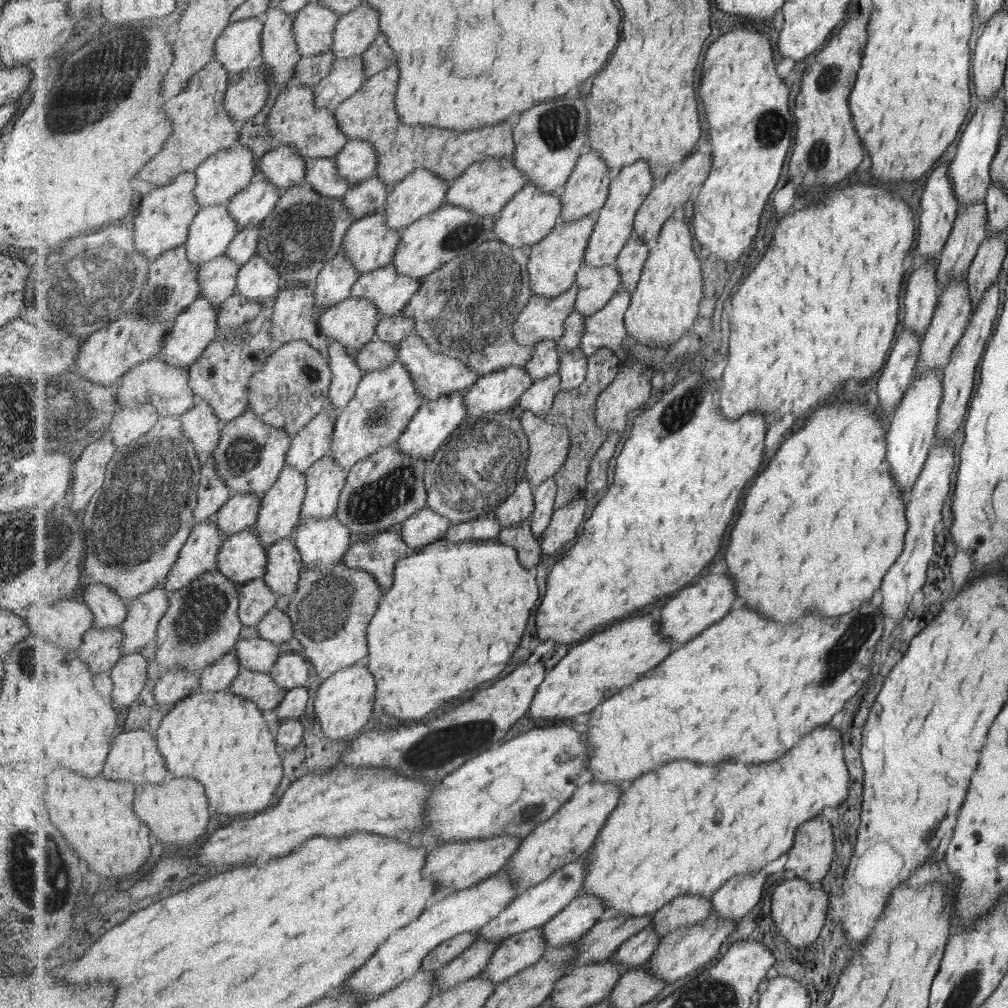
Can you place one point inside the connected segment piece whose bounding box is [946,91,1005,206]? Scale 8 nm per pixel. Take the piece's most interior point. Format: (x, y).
(968, 170)

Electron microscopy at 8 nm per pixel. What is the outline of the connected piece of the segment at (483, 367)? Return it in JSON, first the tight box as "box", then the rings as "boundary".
{"box":[467,326,535,377],"boundary":[[[511,326],[503,330],[504,334],[496,338],[483,354],[473,354],[467,366],[480,377],[500,371],[509,366],[526,367],[533,359],[535,346],[522,345],[512,333]]]}

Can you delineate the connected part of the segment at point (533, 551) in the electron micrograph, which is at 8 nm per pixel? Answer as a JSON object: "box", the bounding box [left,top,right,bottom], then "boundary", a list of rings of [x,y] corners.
{"box":[497,519,544,570],"boundary":[[[525,519],[518,527],[505,527],[497,537],[498,542],[514,546],[524,567],[534,570],[544,554],[542,538],[534,533],[532,519]]]}

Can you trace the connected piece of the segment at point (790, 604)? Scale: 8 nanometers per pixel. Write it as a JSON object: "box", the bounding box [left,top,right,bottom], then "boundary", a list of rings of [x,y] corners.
{"box":[725,395,907,624],"boundary":[[[852,395],[848,397],[848,401],[836,398],[825,408],[818,408],[815,411],[815,414],[811,416],[811,420],[805,424],[805,428],[799,434],[793,434],[781,446],[781,450],[771,460],[767,470],[755,480],[755,484],[747,492],[741,516],[735,522],[735,528],[733,528],[733,534],[731,534],[731,544],[729,544],[727,554],[725,554],[729,574],[735,578],[737,594],[739,594],[739,598],[745,600],[745,604],[751,610],[759,610],[765,616],[769,616],[769,618],[773,618],[781,624],[789,624],[789,622],[795,622],[795,620],[803,618],[807,614],[807,610],[815,610],[821,616],[843,616],[843,614],[859,610],[865,602],[869,602],[873,598],[873,594],[877,590],[881,589],[883,576],[893,565],[895,558],[898,558],[899,553],[902,552],[907,530],[905,501],[901,497],[901,488],[896,486],[894,478],[890,475],[890,466],[886,461],[885,434],[887,427],[888,425],[885,425],[885,421],[881,419],[880,412],[878,412],[878,403],[873,409],[869,409],[869,404],[859,403],[856,397]]]}

